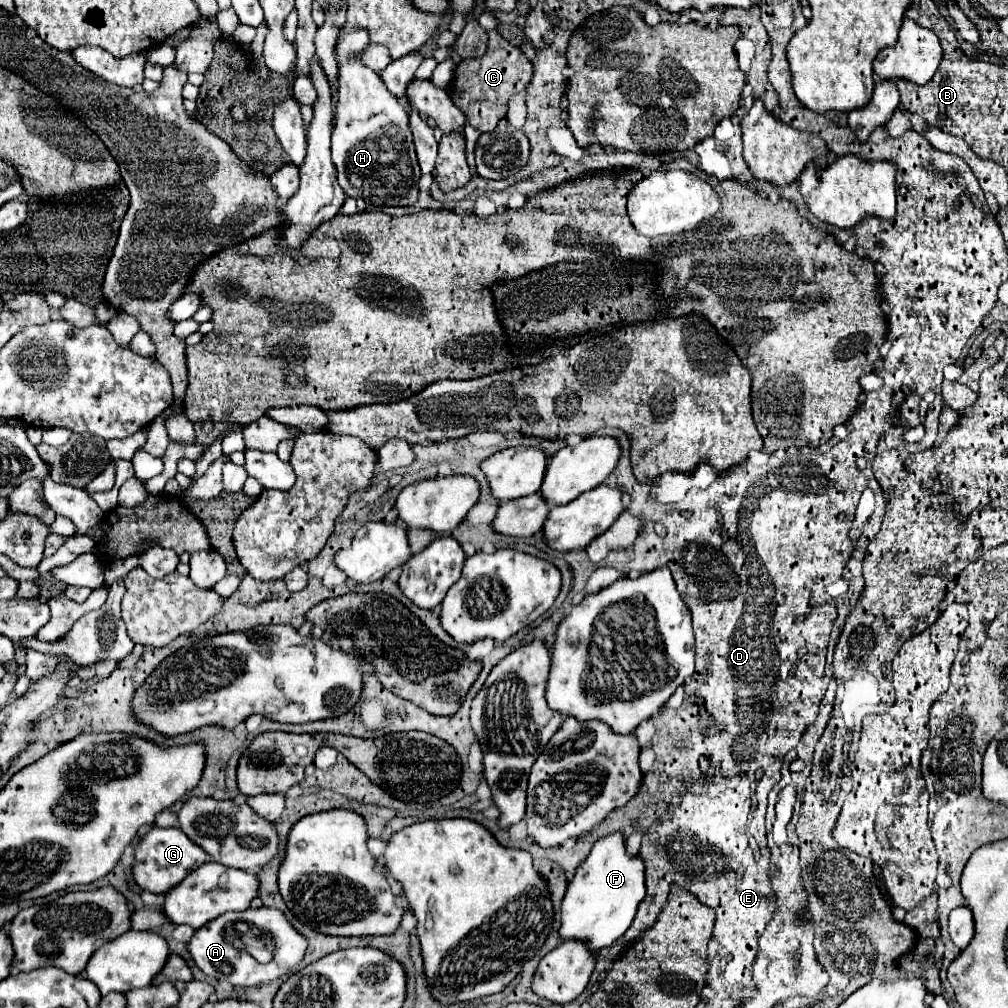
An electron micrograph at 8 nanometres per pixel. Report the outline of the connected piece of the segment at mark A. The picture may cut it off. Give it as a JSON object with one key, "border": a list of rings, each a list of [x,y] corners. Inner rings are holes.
{"border":[[[258,907],[240,913],[224,913],[220,919],[208,923],[194,933],[188,943],[190,955],[202,973],[216,981],[228,981],[236,987],[256,987],[276,979],[282,979],[298,969],[308,949],[308,941],[300,935],[294,925],[286,919],[280,909]],[[266,949],[270,951],[270,961],[260,963],[250,951]]]}

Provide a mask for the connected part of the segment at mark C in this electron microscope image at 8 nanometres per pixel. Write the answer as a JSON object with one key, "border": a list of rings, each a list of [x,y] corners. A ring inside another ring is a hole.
{"border":[[[498,31],[490,33],[488,49],[478,59],[464,59],[454,73],[454,85],[456,89],[462,89],[460,93],[452,93],[452,99],[458,109],[464,111],[470,125],[474,125],[478,131],[492,131],[498,125],[498,119],[502,119],[508,111],[508,99],[516,93],[522,93],[530,81],[532,81],[532,63],[530,59],[512,43],[508,43]]]}

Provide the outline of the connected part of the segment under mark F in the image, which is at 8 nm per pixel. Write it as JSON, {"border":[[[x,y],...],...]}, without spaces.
{"border":[[[620,831],[598,839],[582,865],[576,869],[566,897],[562,901],[562,939],[586,939],[592,951],[612,945],[632,925],[638,905],[646,897],[644,861],[640,855],[628,855],[626,839]]]}

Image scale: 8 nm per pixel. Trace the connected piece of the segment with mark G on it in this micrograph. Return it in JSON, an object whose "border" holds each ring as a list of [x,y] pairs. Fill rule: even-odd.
{"border":[[[152,827],[142,837],[142,843],[136,847],[136,863],[134,863],[132,873],[134,873],[134,881],[140,885],[140,889],[152,891],[152,893],[168,893],[190,871],[194,871],[194,867],[200,867],[206,861],[208,861],[208,853],[202,847],[198,847],[196,843],[192,843],[192,839],[188,839],[188,835],[184,835],[184,831],[180,831],[176,827],[170,827],[170,829]]]}

